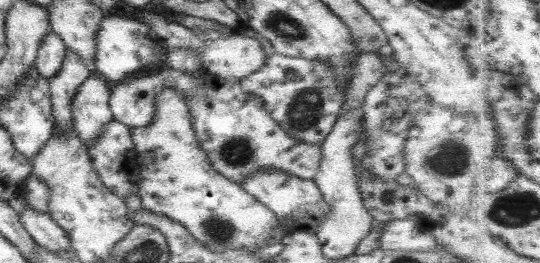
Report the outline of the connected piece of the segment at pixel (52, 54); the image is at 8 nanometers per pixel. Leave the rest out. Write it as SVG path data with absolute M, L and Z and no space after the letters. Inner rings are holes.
M50 31L41 40L34 66L42 78L49 81L50 78L54 77L60 71L66 52L67 47L57 33Z

